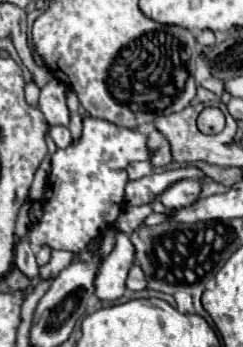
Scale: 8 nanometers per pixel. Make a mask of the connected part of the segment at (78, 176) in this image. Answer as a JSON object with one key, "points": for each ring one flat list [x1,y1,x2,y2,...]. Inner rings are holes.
{"points":[[88,117,82,139,76,145,58,149,52,155,52,173,42,197,42,219,30,229,28,241,34,247,54,247,82,251,94,237,114,227,124,207,124,187,128,183,126,167,130,161,148,159,146,135,118,127,110,121]]}

